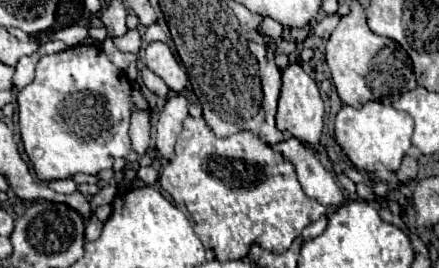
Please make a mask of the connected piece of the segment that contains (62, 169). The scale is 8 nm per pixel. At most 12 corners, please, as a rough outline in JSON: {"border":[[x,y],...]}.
{"border":[[96,45],[42,55],[16,103],[40,181],[132,151],[130,79]]}

